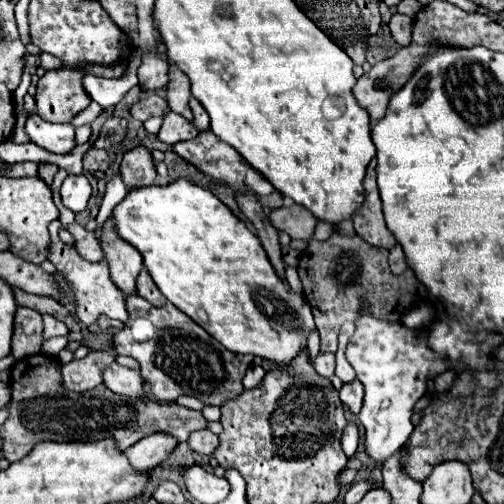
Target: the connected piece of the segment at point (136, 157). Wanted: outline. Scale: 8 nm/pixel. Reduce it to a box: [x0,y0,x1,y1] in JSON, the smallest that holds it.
[121,146,157,188]

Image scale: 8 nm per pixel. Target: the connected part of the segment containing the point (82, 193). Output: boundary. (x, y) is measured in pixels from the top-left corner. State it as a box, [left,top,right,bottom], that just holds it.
[61,176,91,212]

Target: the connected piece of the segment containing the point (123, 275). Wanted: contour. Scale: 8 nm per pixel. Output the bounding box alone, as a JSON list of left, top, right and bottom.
[101,220,143,296]

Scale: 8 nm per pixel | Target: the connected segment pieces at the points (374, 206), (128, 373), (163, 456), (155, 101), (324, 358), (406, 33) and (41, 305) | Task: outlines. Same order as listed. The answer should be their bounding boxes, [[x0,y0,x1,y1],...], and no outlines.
[[353,158,397,250],[103,362,145,396],[125,436,177,472],[131,94,171,122],[313,352,335,378],[389,12,413,46],[13,288,79,332]]

